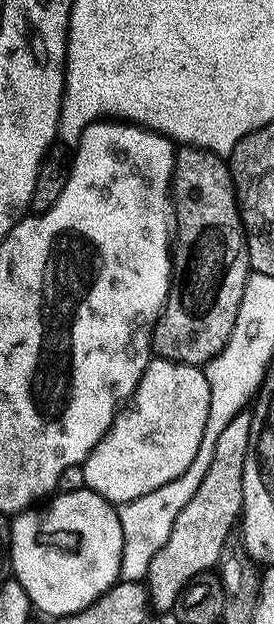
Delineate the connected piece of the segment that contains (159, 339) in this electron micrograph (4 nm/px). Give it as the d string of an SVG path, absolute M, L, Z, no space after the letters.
M186 146L177 153L172 196L176 201L176 243L172 248L174 281L170 284L166 308L154 327L153 351L161 359L202 368L221 356L232 338L232 330L236 330L236 318L244 302L246 283L252 275L246 231L242 229L242 214L238 210L234 179L230 177L230 169L223 157L215 152Z

